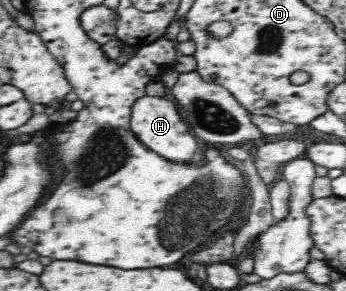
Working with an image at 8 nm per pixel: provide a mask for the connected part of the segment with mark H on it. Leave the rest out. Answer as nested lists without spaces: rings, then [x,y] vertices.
[[[139,96],[131,108],[130,128],[142,143],[172,161],[189,161],[198,152],[197,136],[182,119],[171,96]]]

